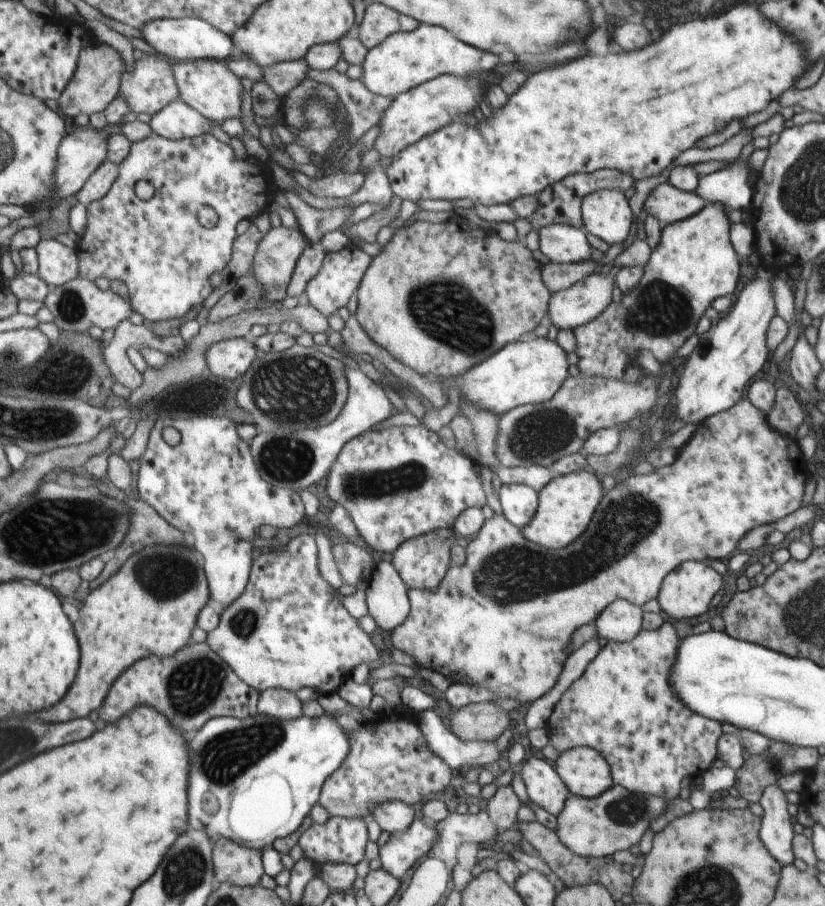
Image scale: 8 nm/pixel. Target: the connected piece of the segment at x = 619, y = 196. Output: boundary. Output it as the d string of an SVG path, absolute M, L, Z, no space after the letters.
M612 189L586 195L581 204L585 231L609 245L623 243L635 220L628 201L623 192Z

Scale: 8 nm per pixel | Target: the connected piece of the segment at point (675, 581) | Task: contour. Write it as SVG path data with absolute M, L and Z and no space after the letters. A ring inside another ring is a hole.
M686 561L663 578L657 599L661 610L676 620L696 618L708 611L714 595L723 588L723 584L723 575L716 572L711 565L700 561Z

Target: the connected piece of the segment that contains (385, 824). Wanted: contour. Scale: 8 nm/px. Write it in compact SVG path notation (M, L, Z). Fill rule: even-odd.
M390 801L373 810L378 826L390 834L406 832L411 827L414 816L413 807L400 801Z

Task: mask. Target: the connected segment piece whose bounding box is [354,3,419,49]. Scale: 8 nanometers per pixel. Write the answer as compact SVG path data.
M372 3L365 8L364 18L354 35L371 49L384 42L391 34L413 31L419 22L412 17L388 8L384 4Z

